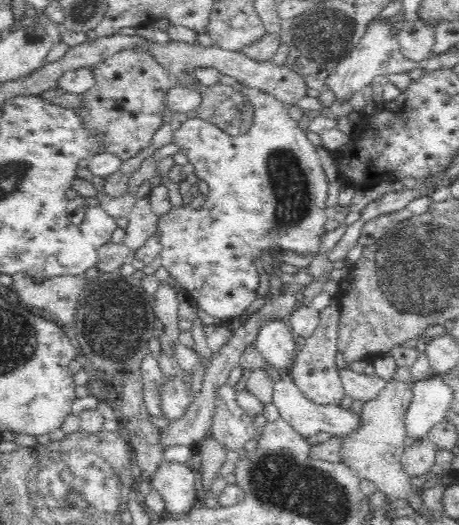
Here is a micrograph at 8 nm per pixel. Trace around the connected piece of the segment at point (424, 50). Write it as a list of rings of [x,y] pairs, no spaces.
[[[406,20],[398,32],[398,40],[404,58],[420,62],[433,54],[434,28],[422,24],[419,20]]]

